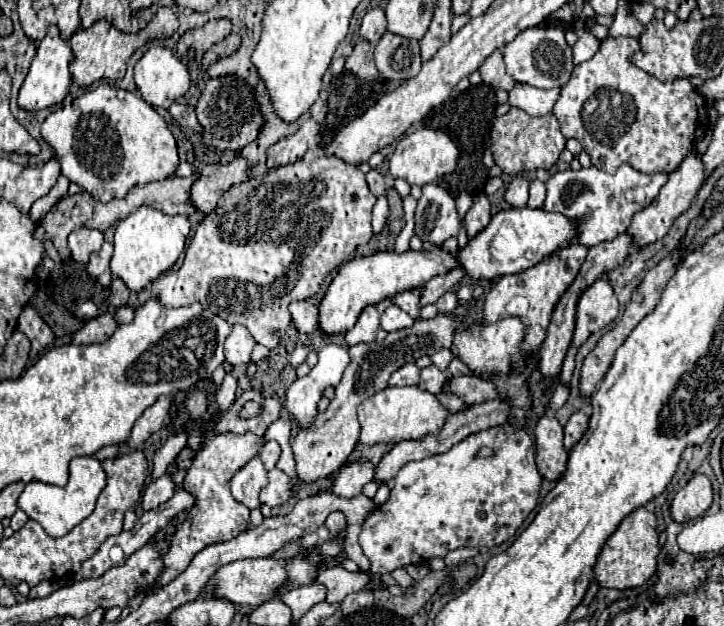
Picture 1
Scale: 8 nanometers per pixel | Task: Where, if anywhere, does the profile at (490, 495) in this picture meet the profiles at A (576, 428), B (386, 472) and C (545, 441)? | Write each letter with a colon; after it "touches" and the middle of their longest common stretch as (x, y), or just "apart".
A: apart
B: touches (451, 447)
C: touches (534, 459)

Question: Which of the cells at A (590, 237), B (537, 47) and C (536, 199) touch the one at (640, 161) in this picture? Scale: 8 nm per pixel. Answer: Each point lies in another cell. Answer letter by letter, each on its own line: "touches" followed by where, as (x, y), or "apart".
A: touches (631, 166)
B: touches (569, 77)
C: apart

